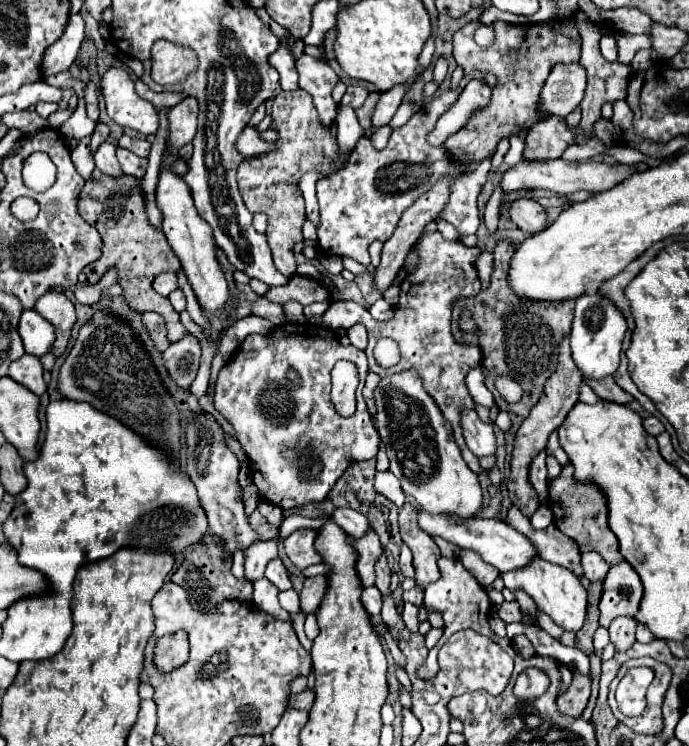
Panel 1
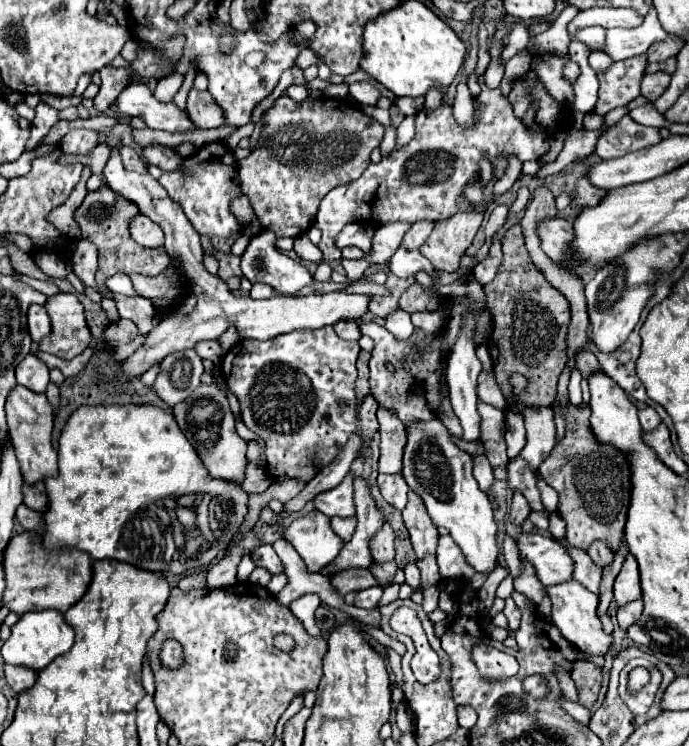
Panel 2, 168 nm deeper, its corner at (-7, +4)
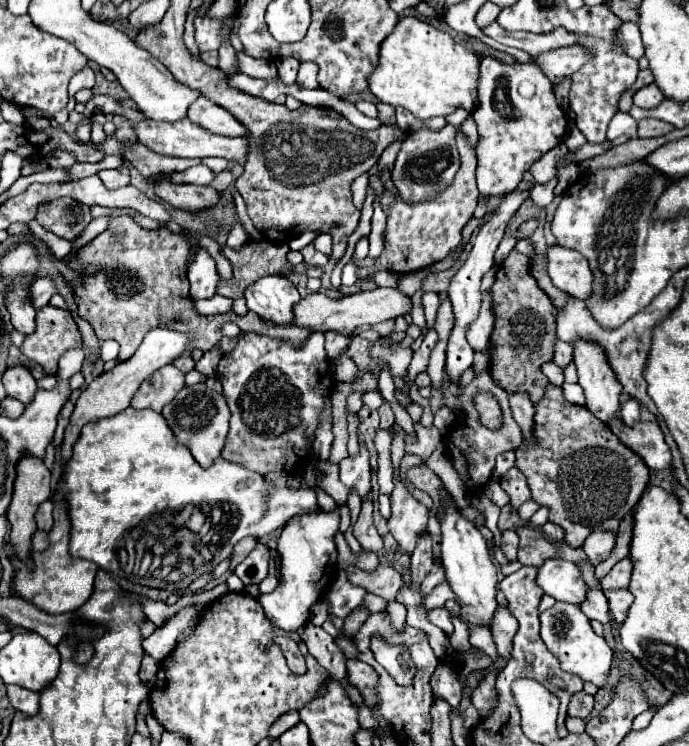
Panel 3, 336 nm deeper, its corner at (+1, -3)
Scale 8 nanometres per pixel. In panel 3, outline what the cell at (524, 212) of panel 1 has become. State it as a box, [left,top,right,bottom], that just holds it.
[546,244,592,300]

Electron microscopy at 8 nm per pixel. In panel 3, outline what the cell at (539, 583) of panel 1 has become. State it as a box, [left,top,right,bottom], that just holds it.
[540,602,612,686]

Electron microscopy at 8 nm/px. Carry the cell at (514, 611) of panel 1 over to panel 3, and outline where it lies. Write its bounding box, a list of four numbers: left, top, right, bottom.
[490,606,518,678]

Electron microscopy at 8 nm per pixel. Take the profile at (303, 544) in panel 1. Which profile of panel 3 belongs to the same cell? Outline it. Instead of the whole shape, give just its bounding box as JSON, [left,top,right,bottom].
[258,512,340,632]

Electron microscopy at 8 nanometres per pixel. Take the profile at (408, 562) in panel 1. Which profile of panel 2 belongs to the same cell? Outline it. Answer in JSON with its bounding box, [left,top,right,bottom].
[404,563,420,591]

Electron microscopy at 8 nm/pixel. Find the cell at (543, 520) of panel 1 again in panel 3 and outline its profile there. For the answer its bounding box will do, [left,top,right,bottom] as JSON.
[500,468,530,508]

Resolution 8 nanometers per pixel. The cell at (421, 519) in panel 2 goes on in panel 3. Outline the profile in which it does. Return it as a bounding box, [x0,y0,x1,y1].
[388,424,428,554]

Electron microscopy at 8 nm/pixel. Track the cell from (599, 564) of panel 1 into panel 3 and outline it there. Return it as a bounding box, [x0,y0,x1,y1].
[582,532,614,566]

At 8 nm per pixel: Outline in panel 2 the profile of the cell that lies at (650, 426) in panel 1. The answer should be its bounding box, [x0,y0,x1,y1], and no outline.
[638,407,660,431]

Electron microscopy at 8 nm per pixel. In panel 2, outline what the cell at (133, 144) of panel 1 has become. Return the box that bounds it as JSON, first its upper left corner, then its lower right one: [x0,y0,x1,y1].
[142,145,182,173]

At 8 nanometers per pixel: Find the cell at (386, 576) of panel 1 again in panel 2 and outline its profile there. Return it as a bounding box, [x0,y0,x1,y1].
[370,523,394,563]

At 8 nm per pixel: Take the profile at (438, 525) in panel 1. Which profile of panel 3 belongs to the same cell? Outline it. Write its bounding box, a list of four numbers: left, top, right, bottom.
[536,558,586,604]

